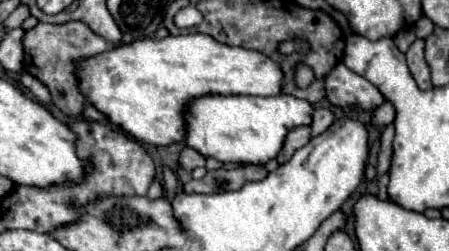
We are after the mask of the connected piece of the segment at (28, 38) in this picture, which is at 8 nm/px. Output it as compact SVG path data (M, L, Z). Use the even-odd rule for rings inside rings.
M70 20L64 24L44 24L38 22L32 30L24 36L24 70L36 76L52 94L52 102L66 114L66 116L80 116L86 104L84 96L76 88L74 76L74 60L84 56L94 56L110 48L110 42L96 34L88 24Z

